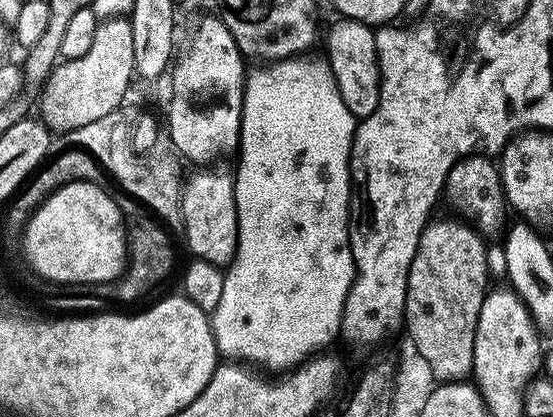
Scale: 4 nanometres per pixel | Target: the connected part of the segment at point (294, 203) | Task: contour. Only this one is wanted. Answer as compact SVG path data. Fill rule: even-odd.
M281 63L276 67L257 67L245 78L245 98L241 112L241 162L237 165L233 190L237 204L237 254L233 262L225 269L223 296L219 298L219 307L211 314L213 337L216 339L217 351L222 358L236 359L241 363L254 366L267 365L277 371L288 371L310 357L320 354L324 345L329 345L343 329L346 305L354 288L355 270L353 252L349 246L349 219L351 216L351 162L353 160L353 137L357 133L358 118L343 103L337 90L333 74L328 71L316 73L305 65Z

